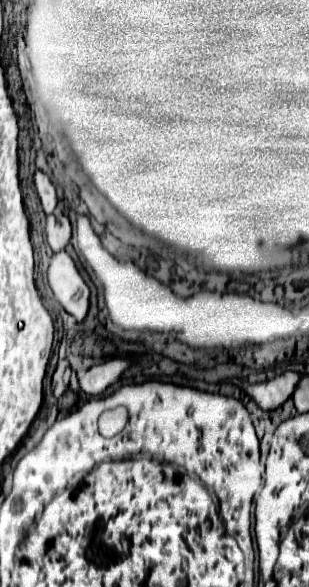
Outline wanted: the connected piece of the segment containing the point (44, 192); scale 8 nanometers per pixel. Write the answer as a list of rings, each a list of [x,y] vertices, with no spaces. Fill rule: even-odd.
[[[36,172],[34,176],[34,184],[36,184],[36,192],[40,196],[40,202],[42,202],[42,208],[46,214],[52,214],[54,208],[58,206],[58,196],[56,196],[56,188],[54,184],[50,182],[50,178],[44,174],[44,172]]]

